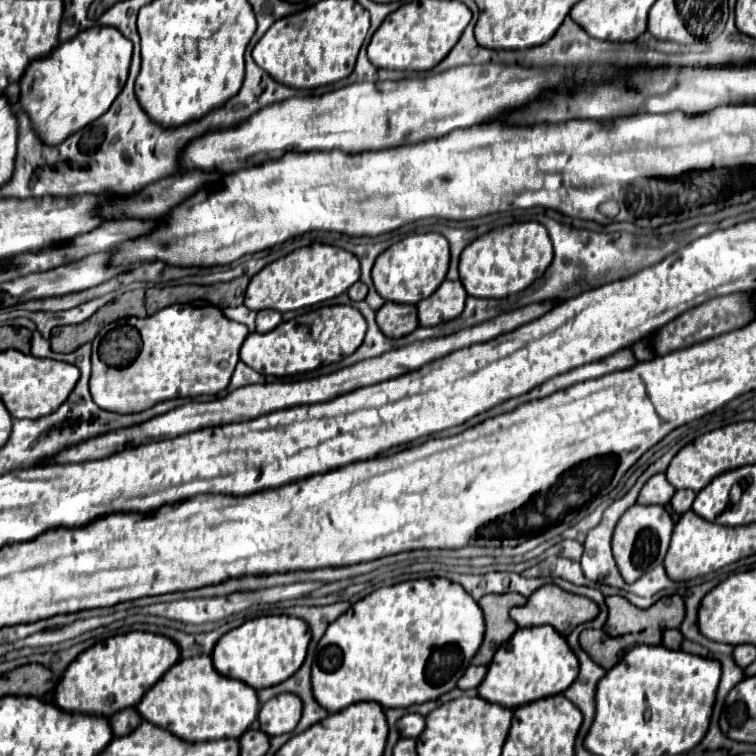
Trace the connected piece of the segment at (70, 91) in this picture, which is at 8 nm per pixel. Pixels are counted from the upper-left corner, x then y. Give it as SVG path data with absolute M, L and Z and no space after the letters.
M92 27L78 33L74 39L60 43L42 59L34 59L20 79L20 105L28 113L36 135L46 145L58 145L72 133L94 123L100 115L108 111L116 95L122 91L132 57L132 43L114 27Z

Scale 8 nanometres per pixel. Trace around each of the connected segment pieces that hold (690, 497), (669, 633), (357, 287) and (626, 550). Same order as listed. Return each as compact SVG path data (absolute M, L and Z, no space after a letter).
M680 489L680 491L676 491L674 497L670 499L670 505L672 505L672 509L674 509L676 513L686 513L686 511L692 507L694 499L696 499L696 493L694 493L694 491L690 491L690 489Z
M666 629L662 631L662 645L670 649L680 649L682 643L682 633L678 629Z
M356 281L356 283L348 289L348 297L350 297L352 301L362 301L362 299L366 299L366 293L368 293L368 287L366 287L362 281Z
M636 503L620 517L616 525L616 535L612 537L612 553L620 569L620 575L624 577L626 583L634 583L646 571L662 565L664 555L668 551L672 529L674 529L674 523L662 505L638 505Z

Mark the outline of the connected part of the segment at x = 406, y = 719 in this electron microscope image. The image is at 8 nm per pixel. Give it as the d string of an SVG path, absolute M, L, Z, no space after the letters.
M408 713L396 721L400 737L418 737L424 731L424 717L416 713Z

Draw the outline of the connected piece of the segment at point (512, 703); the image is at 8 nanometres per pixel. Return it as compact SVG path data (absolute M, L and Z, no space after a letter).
M524 627L518 629L506 643L498 647L482 685L478 685L478 695L490 703L498 703L508 709L516 709L530 701L558 695L566 691L578 677L578 659L568 647L566 639L558 635L552 627Z

